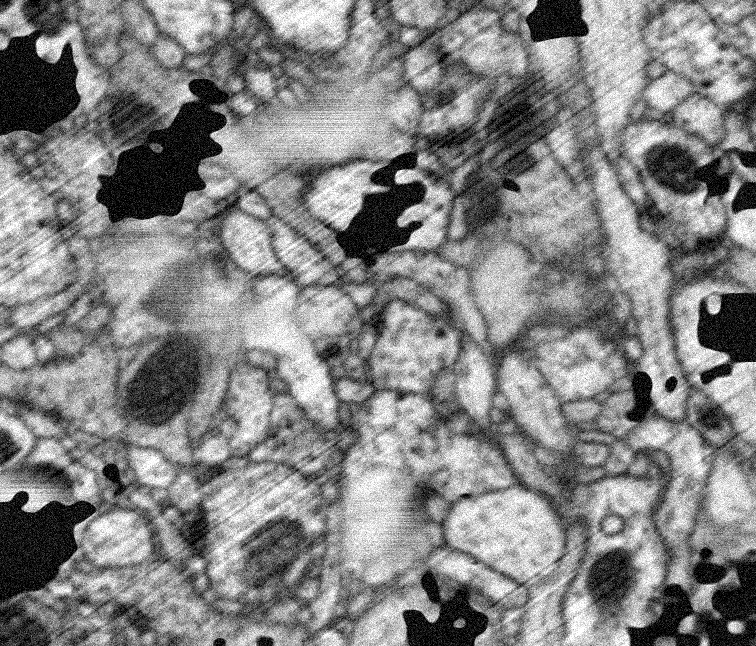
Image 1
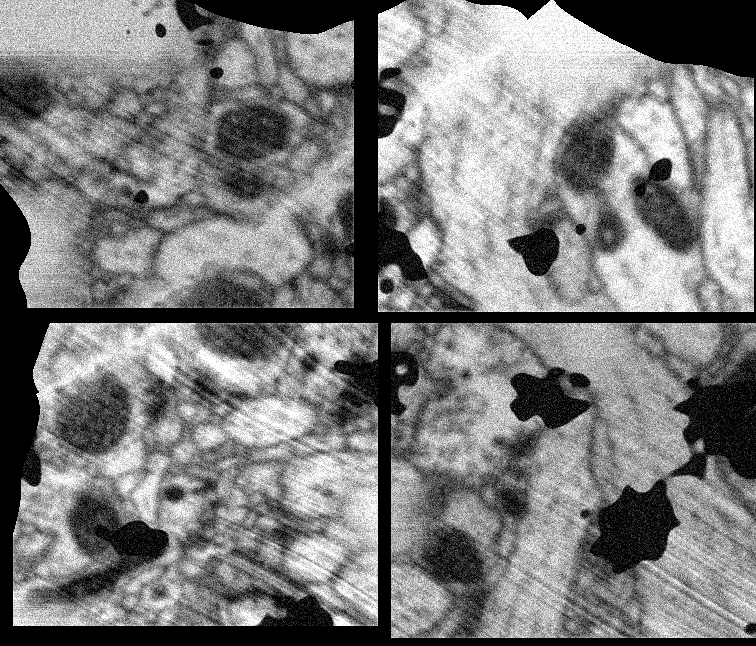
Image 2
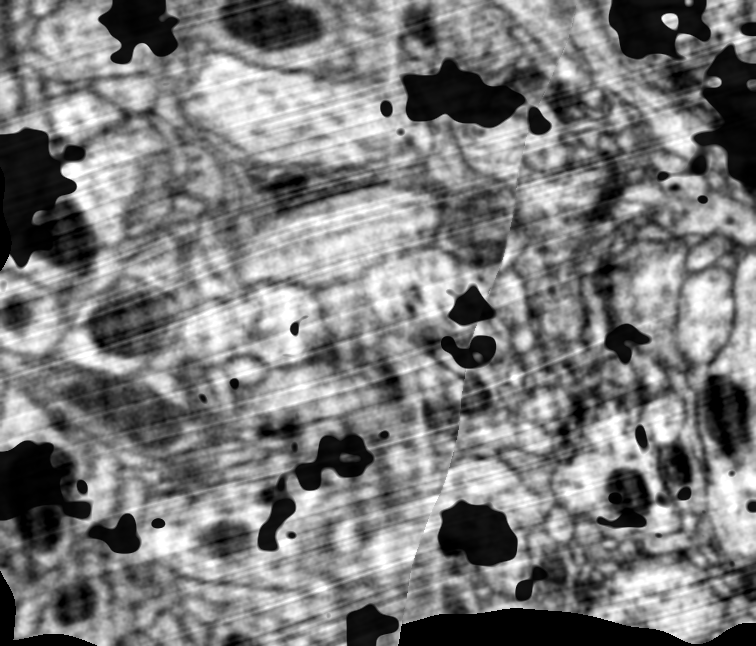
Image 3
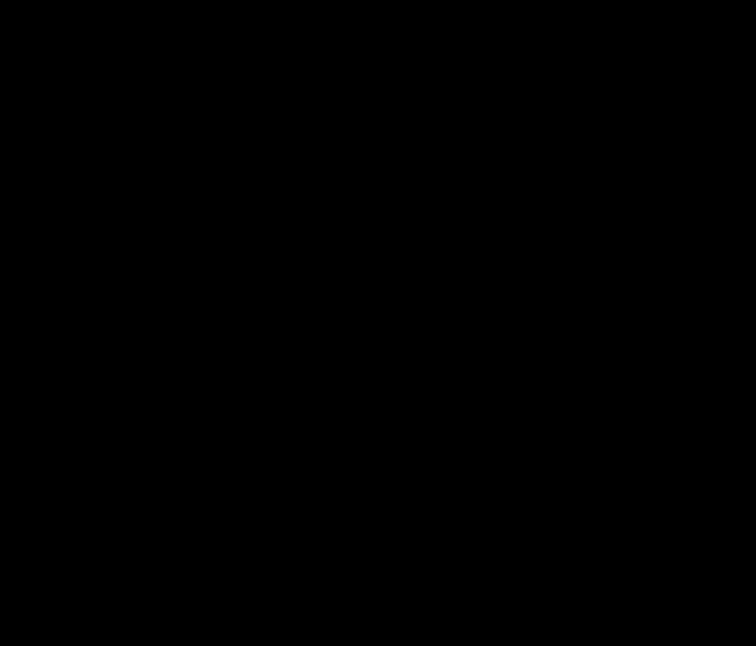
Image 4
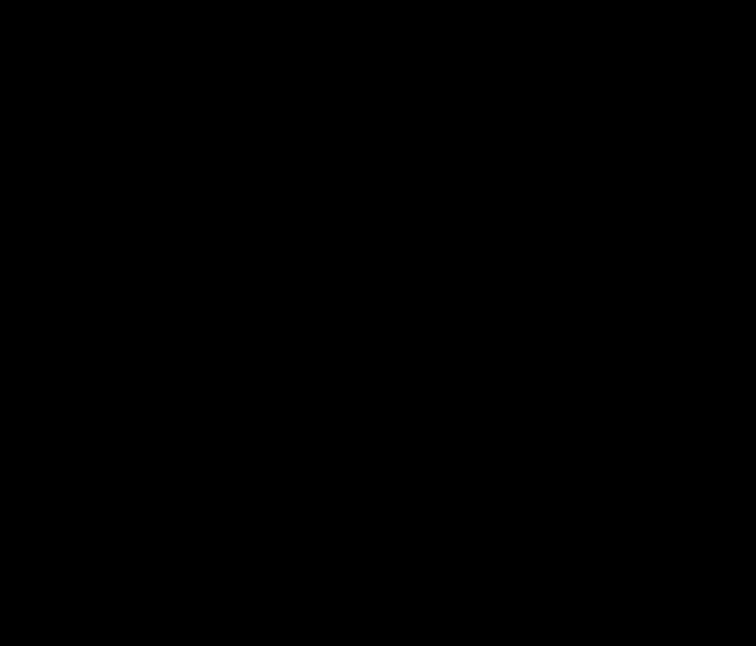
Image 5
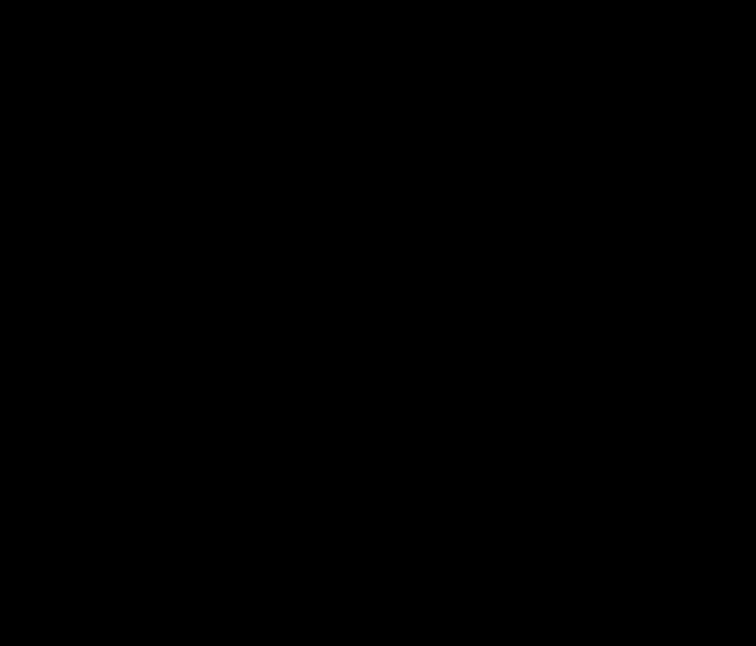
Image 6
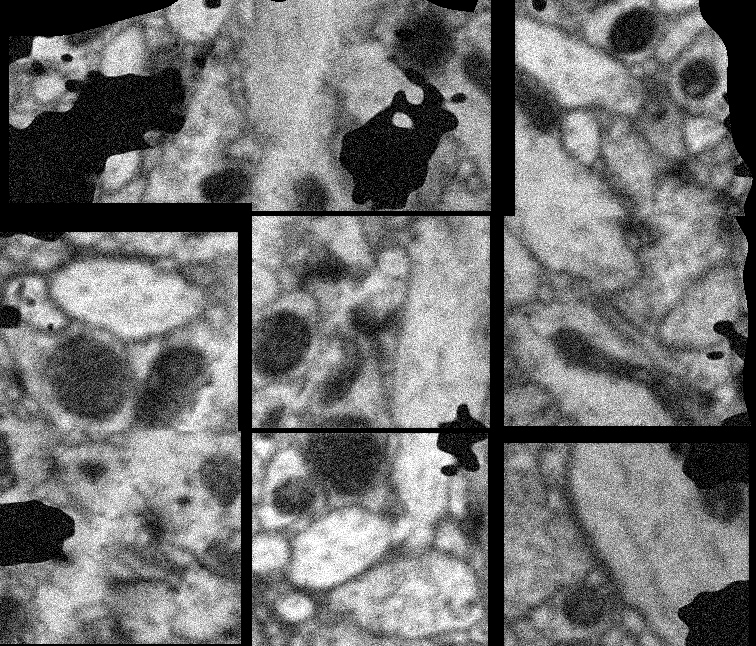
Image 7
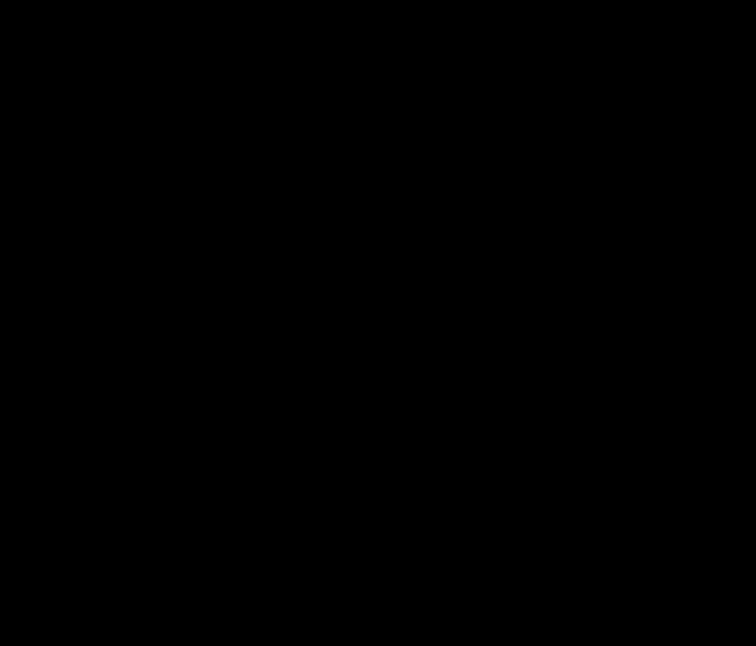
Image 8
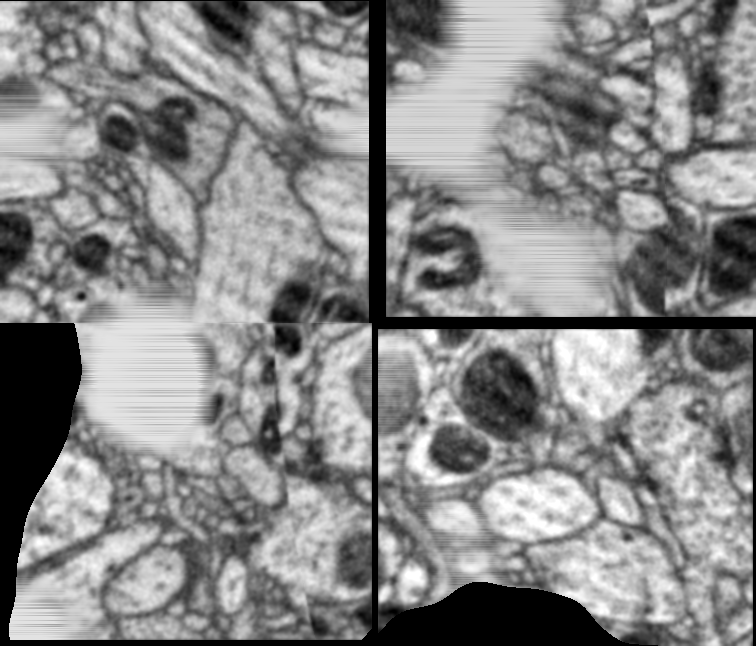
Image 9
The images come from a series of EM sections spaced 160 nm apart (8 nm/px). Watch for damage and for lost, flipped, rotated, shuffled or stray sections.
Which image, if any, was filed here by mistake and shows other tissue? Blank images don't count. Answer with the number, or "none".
3

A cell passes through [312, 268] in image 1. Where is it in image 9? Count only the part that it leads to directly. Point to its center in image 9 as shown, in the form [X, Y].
[747, 249]

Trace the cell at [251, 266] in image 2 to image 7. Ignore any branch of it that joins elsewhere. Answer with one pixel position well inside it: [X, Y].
[130, 298]

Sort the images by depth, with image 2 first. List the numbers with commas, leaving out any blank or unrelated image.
2, 7, 9, 1

